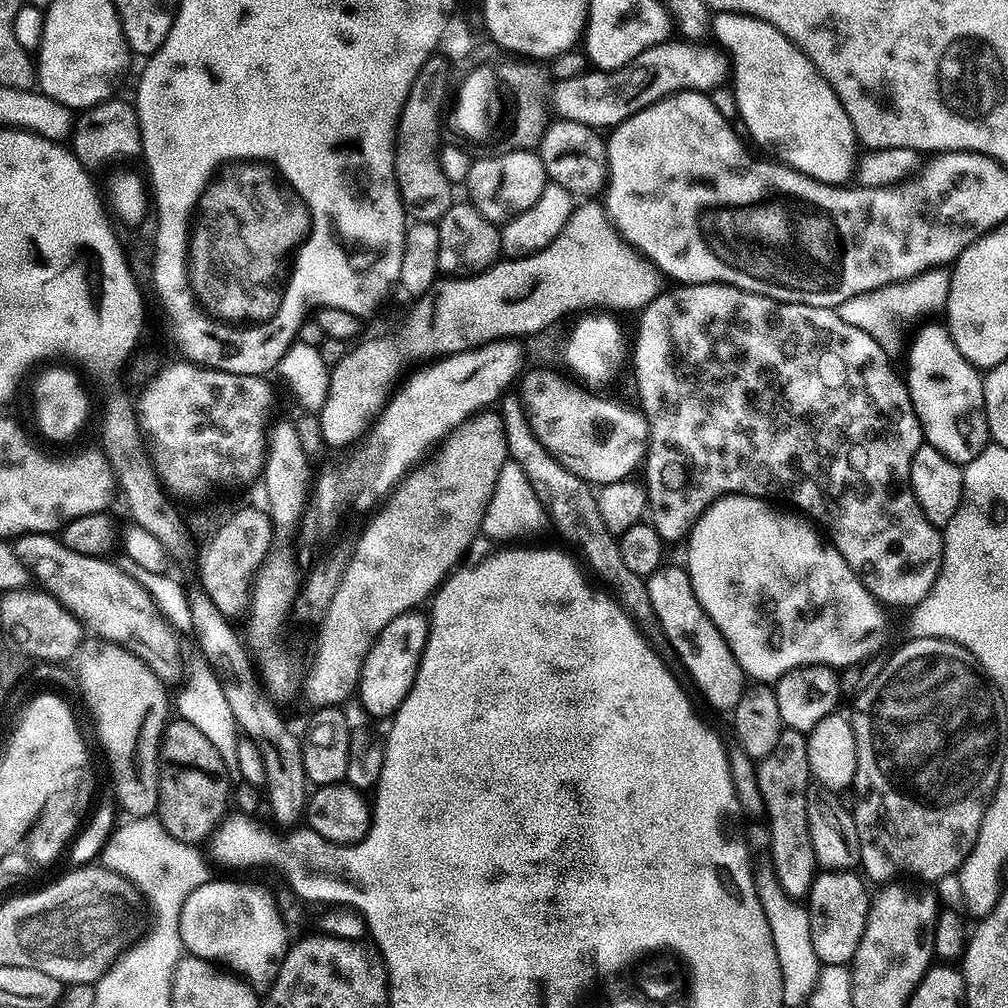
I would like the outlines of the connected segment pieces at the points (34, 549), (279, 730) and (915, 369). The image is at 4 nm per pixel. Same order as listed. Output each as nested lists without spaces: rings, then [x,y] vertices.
[[[26,532],[17,535],[11,541],[14,554],[18,554],[18,562],[22,562],[28,568],[29,573],[47,593],[55,596],[64,607],[71,609],[72,612],[79,614],[85,621],[96,627],[95,635],[101,640],[110,640],[114,644],[121,644],[128,648],[136,656],[149,664],[158,674],[163,673],[163,668],[167,666],[168,660],[164,657],[164,652],[170,652],[174,648],[173,633],[161,619],[151,597],[139,584],[133,580],[127,572],[122,572],[114,565],[106,562],[107,559],[86,554],[74,554],[55,535],[46,532]]]
[[[196,590],[196,593],[193,591],[190,599],[191,629],[196,630],[196,638],[200,642],[199,653],[219,678],[222,690],[226,694],[226,701],[230,702],[230,708],[236,719],[236,727],[255,744],[264,744],[264,748],[297,748],[302,743],[301,737],[295,736],[288,729],[287,722],[276,713],[276,708],[272,705],[275,703],[262,691],[254,669],[254,661],[241,633],[239,636],[232,629],[233,623],[221,614],[202,590]]]
[[[943,323],[928,324],[908,348],[906,383],[914,414],[924,432],[924,440],[934,450],[946,454],[950,462],[966,465],[988,447],[988,419],[984,413],[984,378],[954,346],[954,338]]]

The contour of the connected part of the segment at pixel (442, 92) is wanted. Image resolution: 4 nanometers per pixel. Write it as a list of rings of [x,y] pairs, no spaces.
[[[434,54],[426,62],[426,66],[418,70],[418,78],[414,78],[414,86],[410,86],[410,94],[402,106],[400,125],[396,128],[394,174],[400,201],[404,203],[405,213],[421,224],[436,224],[454,202],[454,186],[442,174],[436,157],[442,143],[440,111],[444,108],[444,99],[448,96],[448,100],[450,96],[448,67],[449,61],[444,56]]]

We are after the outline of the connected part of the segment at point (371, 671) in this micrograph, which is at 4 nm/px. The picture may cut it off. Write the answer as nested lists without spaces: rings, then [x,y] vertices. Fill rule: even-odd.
[[[413,610],[394,618],[394,622],[390,622],[390,626],[386,626],[386,630],[378,634],[374,646],[370,646],[366,654],[360,675],[358,700],[360,696],[361,706],[372,716],[395,716],[412,688],[428,637],[428,617],[424,614],[419,616],[420,614]]]

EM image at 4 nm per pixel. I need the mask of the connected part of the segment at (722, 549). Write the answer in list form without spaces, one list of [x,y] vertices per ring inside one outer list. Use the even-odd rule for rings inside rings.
[[[724,496],[716,500],[698,518],[698,522],[686,537],[688,544],[688,577],[694,586],[694,594],[698,602],[702,602],[702,610],[718,626],[724,641],[730,646],[734,658],[738,658],[738,666],[742,666],[745,677],[756,682],[775,682],[795,668],[815,668],[823,666],[829,670],[851,669],[860,666],[863,660],[868,660],[888,640],[888,616],[885,605],[877,600],[874,594],[856,577],[850,565],[842,558],[842,554],[826,542],[825,537],[803,515],[795,511],[783,512],[780,508],[771,508],[767,499],[759,496]]]

